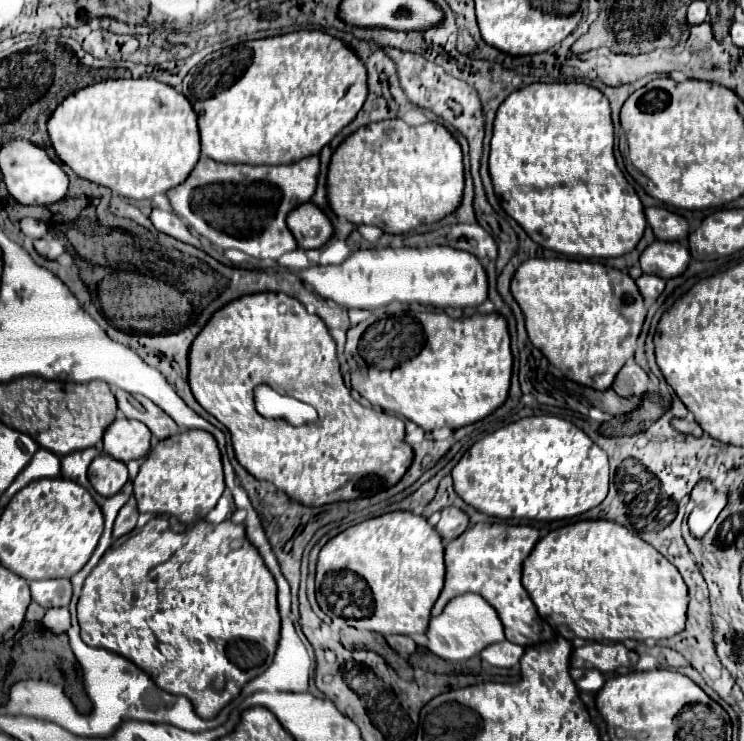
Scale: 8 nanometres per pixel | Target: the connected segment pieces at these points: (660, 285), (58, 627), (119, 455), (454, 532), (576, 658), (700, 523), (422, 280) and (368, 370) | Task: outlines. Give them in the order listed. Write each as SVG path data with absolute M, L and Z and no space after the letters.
M642 274L638 280L636 280L646 304L652 304L656 302L656 298L664 292L666 288L666 280L660 280L658 276L652 276L652 274Z
M50 608L46 610L46 616L44 616L44 626L48 630L52 630L54 634L62 634L70 628L70 614L68 614L68 608Z
M118 418L110 424L102 442L104 442L104 450L112 458L130 462L130 460L144 458L148 454L150 436L152 432L148 430L146 424L130 418Z
M456 506L444 508L442 510L442 518L436 524L438 534L444 540L448 540L448 542L454 540L454 538L458 538L458 536L462 536L466 532L466 528L468 528L468 516L462 510L458 510Z
M590 642L572 652L570 664L574 668L594 668L600 672L616 672L620 666L630 666L628 650L622 642L616 644L600 644Z
M702 480L692 490L692 500L696 504L688 516L688 528L692 536L700 538L708 532L708 528L718 518L718 512L726 506L726 494L716 494L712 490L712 484L708 480Z
M426 246L426 248L376 248L376 250L356 250L338 266L310 266L298 272L300 280L312 288L324 300L332 300L342 308L370 310L380 308L390 302L420 302L436 308L466 308L480 306L488 298L488 276L484 266L470 252L456 250L450 246Z
M404 308L398 312L378 310L358 326L348 330L344 348L350 366L350 384L370 404L398 412L416 422L426 432L436 428L462 428L474 424L504 404L512 378L512 350L508 322L502 314L472 314L450 318L444 312L418 312Z

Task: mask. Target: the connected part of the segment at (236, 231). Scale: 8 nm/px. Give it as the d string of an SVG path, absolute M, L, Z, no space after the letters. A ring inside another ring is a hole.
M200 156L192 174L176 188L168 190L168 200L172 210L192 226L200 236L208 238L212 244L220 248L234 248L254 258L272 258L278 260L284 252L298 248L290 228L286 226L286 216L290 210L300 204L312 200L320 174L320 156L308 156L308 160L298 160L296 164L286 164L280 168L256 168L252 164L216 164L216 160L208 160L208 156ZM220 206L236 206L236 214L228 212ZM236 220L252 220L250 224L236 224Z

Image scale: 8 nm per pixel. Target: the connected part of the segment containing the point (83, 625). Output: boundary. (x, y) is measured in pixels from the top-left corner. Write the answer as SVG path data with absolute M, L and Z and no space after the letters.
M156 516L144 528L136 528L130 534L114 540L114 544L106 550L106 554L100 558L100 562L88 574L82 594L80 594L80 600L78 600L80 636L88 646L108 648L108 650L132 660L138 668L148 672L162 690L166 690L170 694L182 694L188 700L192 700L198 716L214 718L226 704L230 704L240 694L244 684L248 684L250 680L260 676L260 672L264 672L274 660L278 640L280 640L280 612L278 612L276 592L278 592L278 588L276 588L274 576L268 572L268 568L266 568L264 560L260 558L260 554L256 552L256 548L248 542L246 530L242 524L234 524L232 520L224 520L220 524L210 524L210 522L202 520L186 532L174 532L170 528L170 524L166 522L166 518Z

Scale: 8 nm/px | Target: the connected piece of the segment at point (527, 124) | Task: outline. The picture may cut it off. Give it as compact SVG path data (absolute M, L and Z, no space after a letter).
M554 82L554 84L530 84L522 90L512 92L502 106L498 108L496 120L494 120L494 136L492 136L492 146L490 146L490 176L494 182L494 190L500 196L502 208L512 216L524 230L526 234L540 246L548 250L556 250L568 256L584 256L584 258L616 258L622 254L628 254L636 248L640 238L644 236L646 230L646 216L644 216L644 206L634 190L634 186L626 180L622 170L616 166L614 158L614 124L610 116L610 102L608 98L596 90L594 86L586 86L582 82Z

